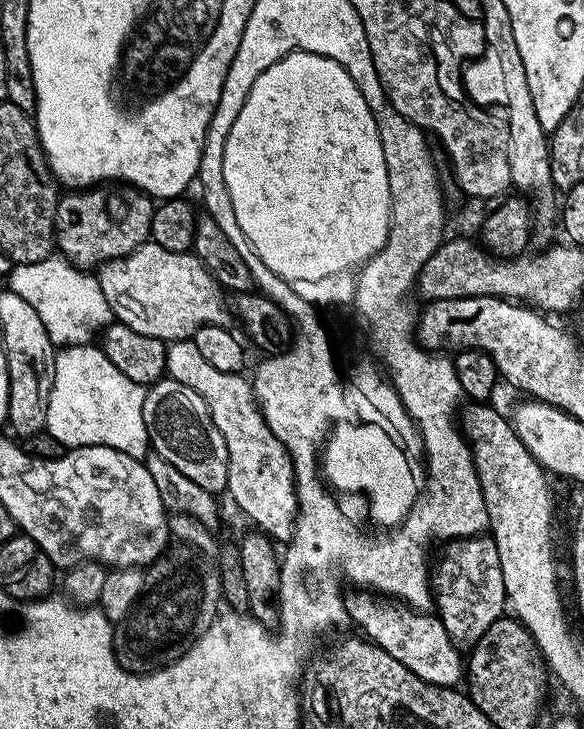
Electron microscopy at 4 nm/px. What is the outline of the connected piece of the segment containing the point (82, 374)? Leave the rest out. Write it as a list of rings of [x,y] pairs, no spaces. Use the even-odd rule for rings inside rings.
[[[94,344],[61,347],[55,358],[54,386],[47,404],[45,431],[66,448],[104,445],[141,461],[150,445],[145,428],[145,385],[122,374]]]

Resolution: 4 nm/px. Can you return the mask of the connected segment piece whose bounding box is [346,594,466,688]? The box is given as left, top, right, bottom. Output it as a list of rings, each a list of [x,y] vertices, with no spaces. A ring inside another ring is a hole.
[[[364,594],[349,595],[346,600],[349,619],[354,624],[356,622],[357,626],[361,628],[359,631],[367,639],[371,640],[373,644],[377,644],[382,650],[386,650],[386,654],[390,654],[390,658],[398,658],[398,662],[402,662],[402,666],[406,666],[406,670],[418,674],[418,678],[422,678],[427,684],[437,684],[439,688],[456,688],[459,685],[459,680],[461,683],[465,679],[466,664],[462,656],[460,660],[461,649],[453,644],[446,626],[440,621],[439,615],[424,616],[428,614],[409,606],[407,603],[397,602],[392,598],[384,599],[388,600],[371,600]]]

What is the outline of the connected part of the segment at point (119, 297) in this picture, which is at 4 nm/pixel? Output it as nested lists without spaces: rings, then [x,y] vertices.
[[[147,242],[129,256],[100,265],[98,279],[113,317],[119,323],[130,326],[130,330],[138,330],[138,334],[150,334],[150,338],[158,338],[165,342],[187,340],[202,326],[224,326],[229,323],[228,316],[230,320],[230,304],[229,301],[228,304],[224,301],[225,289],[220,287],[220,283],[213,278],[210,270],[206,270],[204,263],[191,251],[171,252],[162,250],[162,246]]]

